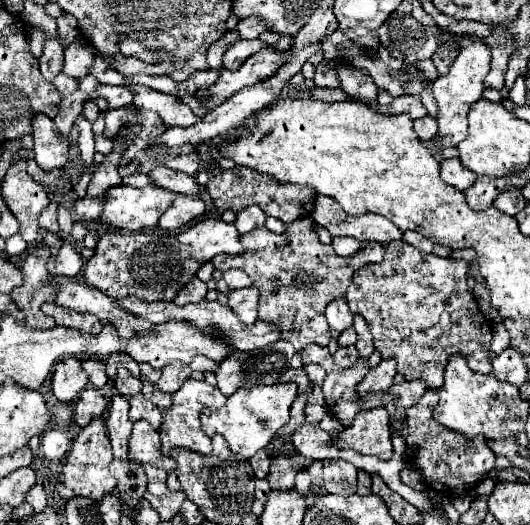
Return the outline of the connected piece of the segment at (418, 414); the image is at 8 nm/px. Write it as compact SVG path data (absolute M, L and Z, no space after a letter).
M426 391L422 399L406 411L406 425L402 427L402 437L406 439L408 457L412 457L422 471L430 489L438 493L458 493L462 495L470 487L478 485L482 475L494 467L494 455L486 447L484 437L476 437L476 441L468 441L452 429L444 429L432 417L432 407L436 405L438 395L436 391Z

